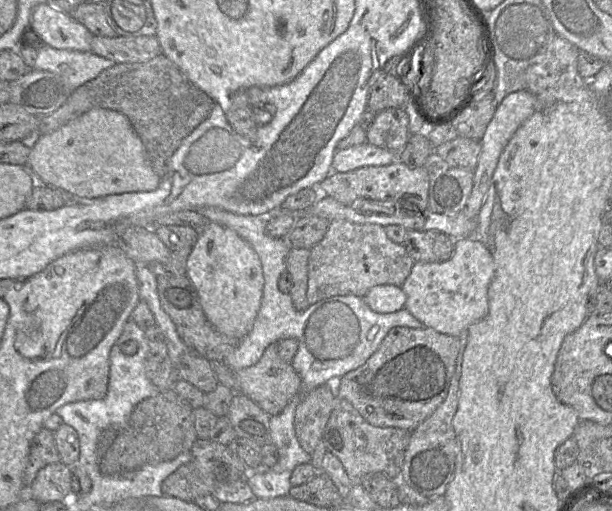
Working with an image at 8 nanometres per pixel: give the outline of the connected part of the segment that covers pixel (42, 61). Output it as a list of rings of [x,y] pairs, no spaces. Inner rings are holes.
[[[37,35],[34,40],[32,47],[38,55],[36,63],[30,69],[49,71],[60,76],[69,93],[116,64],[92,51],[53,48],[44,44]]]

